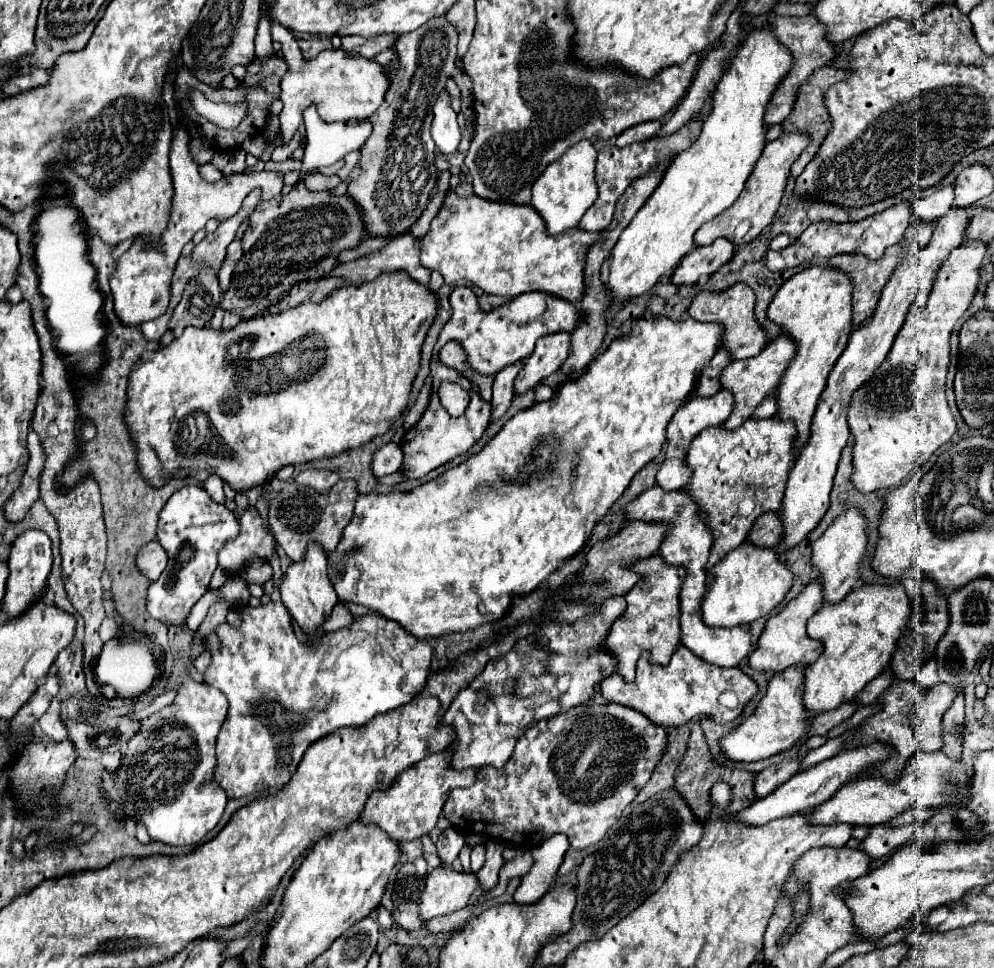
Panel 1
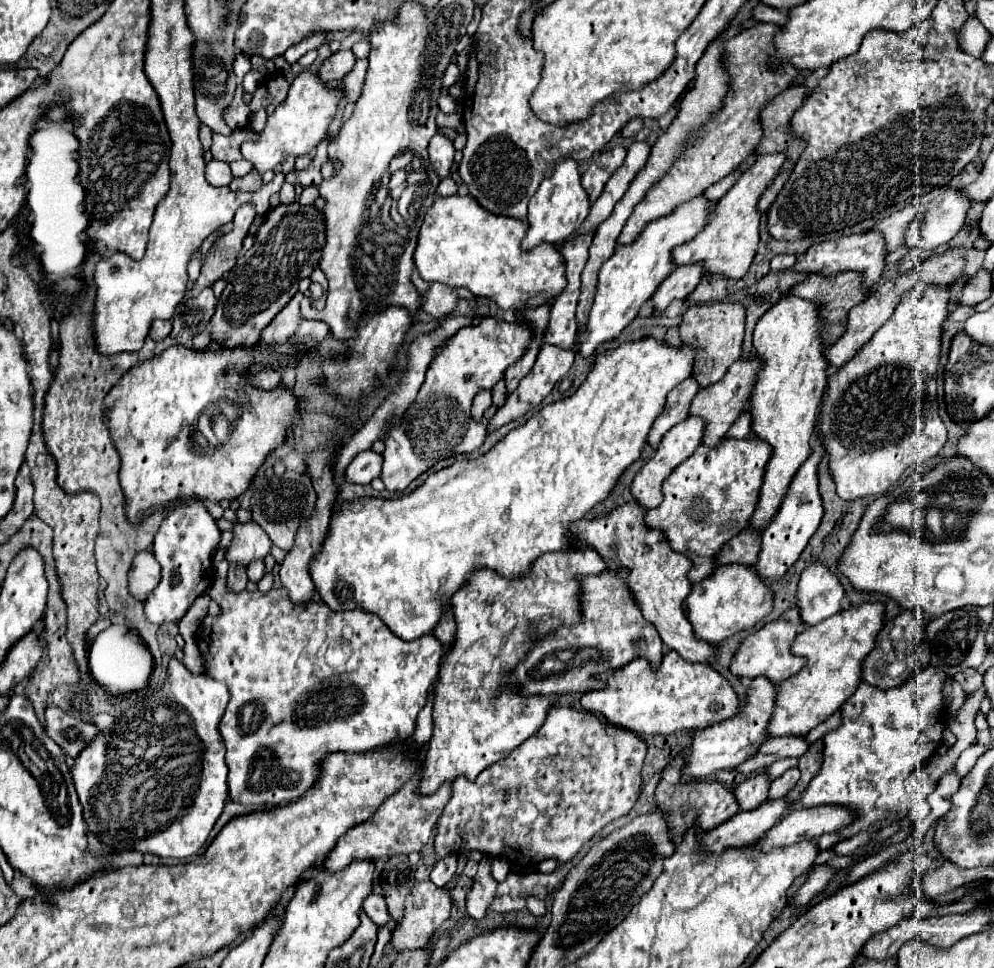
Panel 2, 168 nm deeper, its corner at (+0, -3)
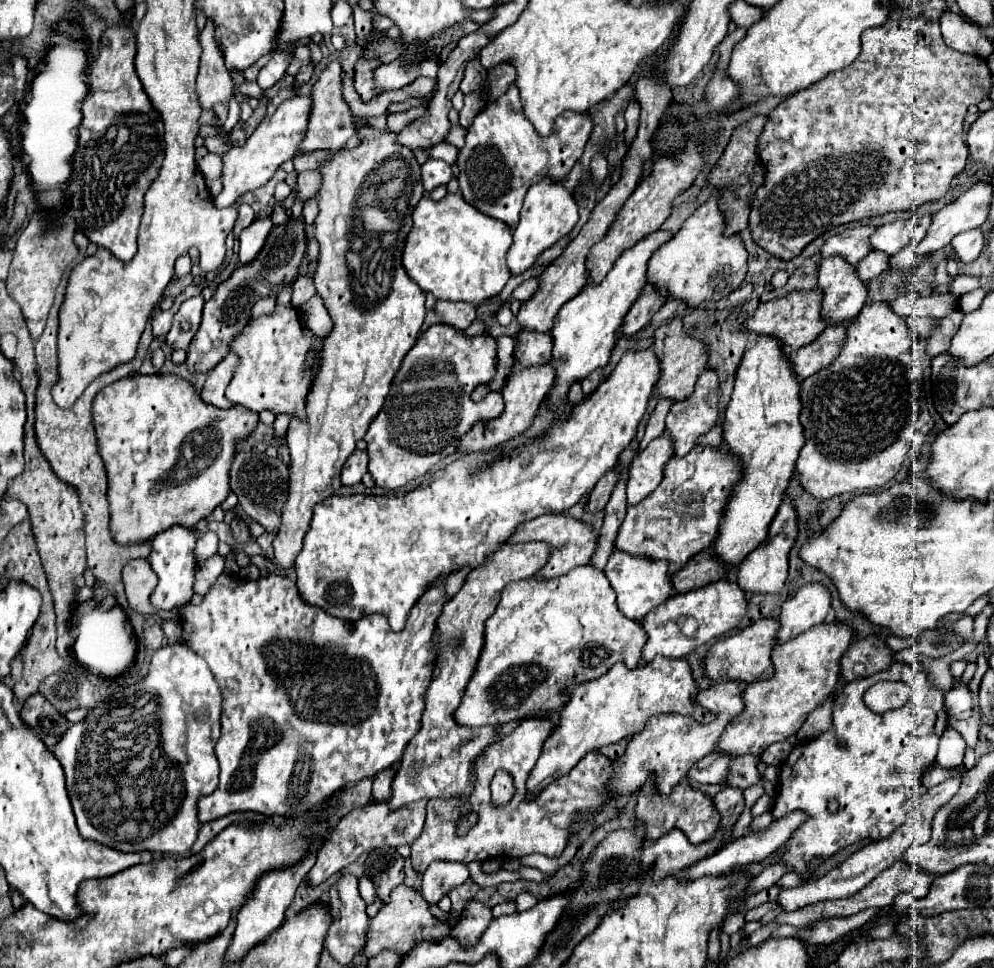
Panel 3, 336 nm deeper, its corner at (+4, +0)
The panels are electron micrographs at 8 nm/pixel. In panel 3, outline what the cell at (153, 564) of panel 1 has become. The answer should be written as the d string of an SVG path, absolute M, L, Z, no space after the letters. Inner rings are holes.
M130 560L130 564L122 570L122 580L130 608L140 614L152 614L150 594L158 584L158 576L150 568L148 560Z

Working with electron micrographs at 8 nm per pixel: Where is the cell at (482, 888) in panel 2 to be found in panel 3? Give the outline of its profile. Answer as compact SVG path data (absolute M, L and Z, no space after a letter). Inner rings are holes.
M470 900L458 920L458 924L454 924L450 928L450 936L454 940L458 940L464 948L472 948L478 944L480 936L484 934L484 930L488 928L492 920L492 910L486 908L480 902Z

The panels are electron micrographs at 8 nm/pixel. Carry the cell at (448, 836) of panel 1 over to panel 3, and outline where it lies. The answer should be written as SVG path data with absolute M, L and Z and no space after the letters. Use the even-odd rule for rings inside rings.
M434 862L430 866L430 872L426 870L420 894L432 906L438 904L444 894L458 888L464 880L466 880L466 866L450 862Z

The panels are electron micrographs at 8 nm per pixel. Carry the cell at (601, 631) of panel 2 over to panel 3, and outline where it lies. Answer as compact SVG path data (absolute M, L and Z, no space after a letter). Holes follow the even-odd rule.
M586 564L552 580L526 578L520 582L510 582L502 590L496 612L484 624L484 646L462 702L454 712L454 720L466 728L498 728L514 720L538 718L564 704L562 692L570 684L594 680L606 674L618 662L622 662L626 668L638 668L644 644L646 634L642 632L640 622L622 616L616 606L616 594L604 570Z

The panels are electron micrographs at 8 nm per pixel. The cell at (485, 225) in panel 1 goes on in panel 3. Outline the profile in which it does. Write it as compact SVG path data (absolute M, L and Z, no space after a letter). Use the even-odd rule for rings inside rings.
M446 194L440 202L424 196L412 212L412 228L406 236L402 264L408 276L438 300L480 304L500 294L510 278L506 252L512 244L512 230L494 220L466 200L462 194Z

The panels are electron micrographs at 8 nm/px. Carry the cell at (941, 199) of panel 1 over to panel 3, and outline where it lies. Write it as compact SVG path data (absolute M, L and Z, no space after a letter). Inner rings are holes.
M856 226L828 238L820 250L820 258L840 256L848 264L856 266L866 254L870 254L870 232L874 232L874 226Z

